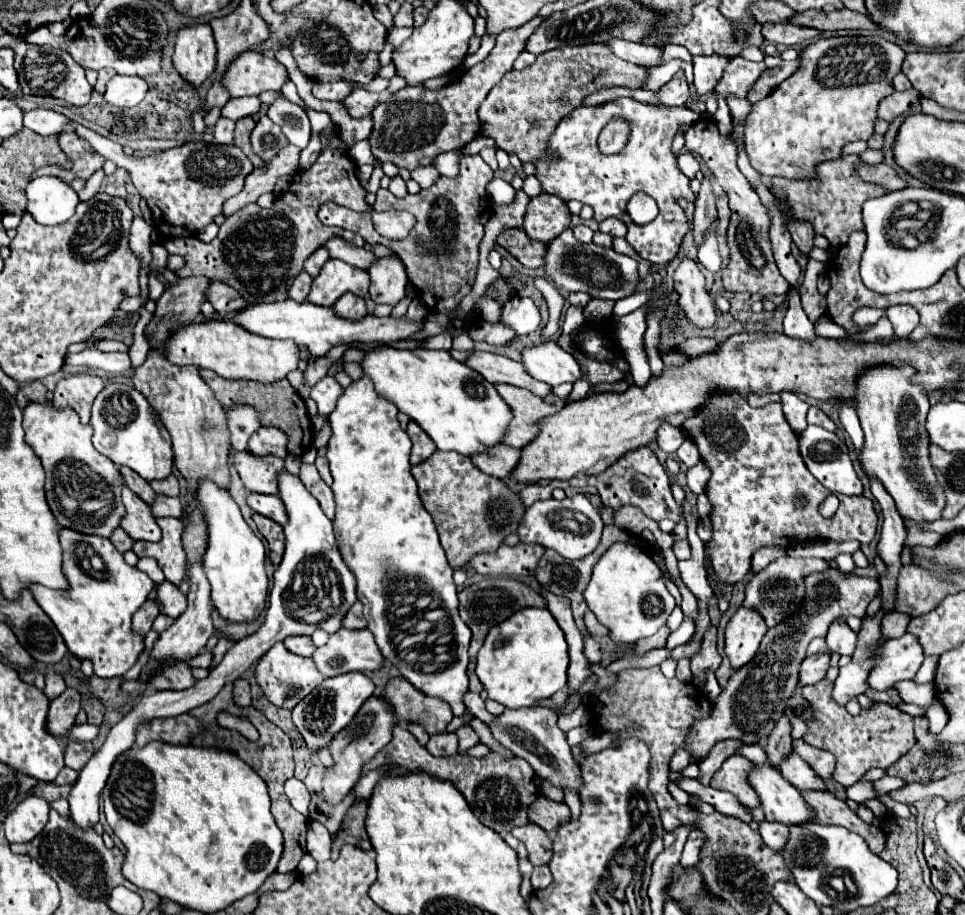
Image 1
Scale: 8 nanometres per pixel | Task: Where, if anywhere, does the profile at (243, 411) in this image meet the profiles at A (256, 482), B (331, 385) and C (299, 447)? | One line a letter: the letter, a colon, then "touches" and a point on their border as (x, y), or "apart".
A: touches (239, 450)
B: apart
C: touches (249, 404)

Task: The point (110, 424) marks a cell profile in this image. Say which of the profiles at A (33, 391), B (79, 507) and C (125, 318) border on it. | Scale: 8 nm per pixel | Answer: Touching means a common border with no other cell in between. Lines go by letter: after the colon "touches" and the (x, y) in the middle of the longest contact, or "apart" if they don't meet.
A: apart
B: touches (97, 449)
C: apart

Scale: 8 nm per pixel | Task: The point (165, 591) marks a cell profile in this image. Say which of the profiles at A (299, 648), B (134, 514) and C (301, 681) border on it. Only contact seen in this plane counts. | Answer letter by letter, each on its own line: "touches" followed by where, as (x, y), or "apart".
A: apart
B: apart
C: apart

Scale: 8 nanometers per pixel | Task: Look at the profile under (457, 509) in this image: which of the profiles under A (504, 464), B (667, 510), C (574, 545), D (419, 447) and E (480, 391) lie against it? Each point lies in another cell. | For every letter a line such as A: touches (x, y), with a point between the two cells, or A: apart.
A: touches (483, 471)
B: touches (521, 500)
C: touches (520, 520)
D: touches (426, 458)
E: touches (454, 451)

